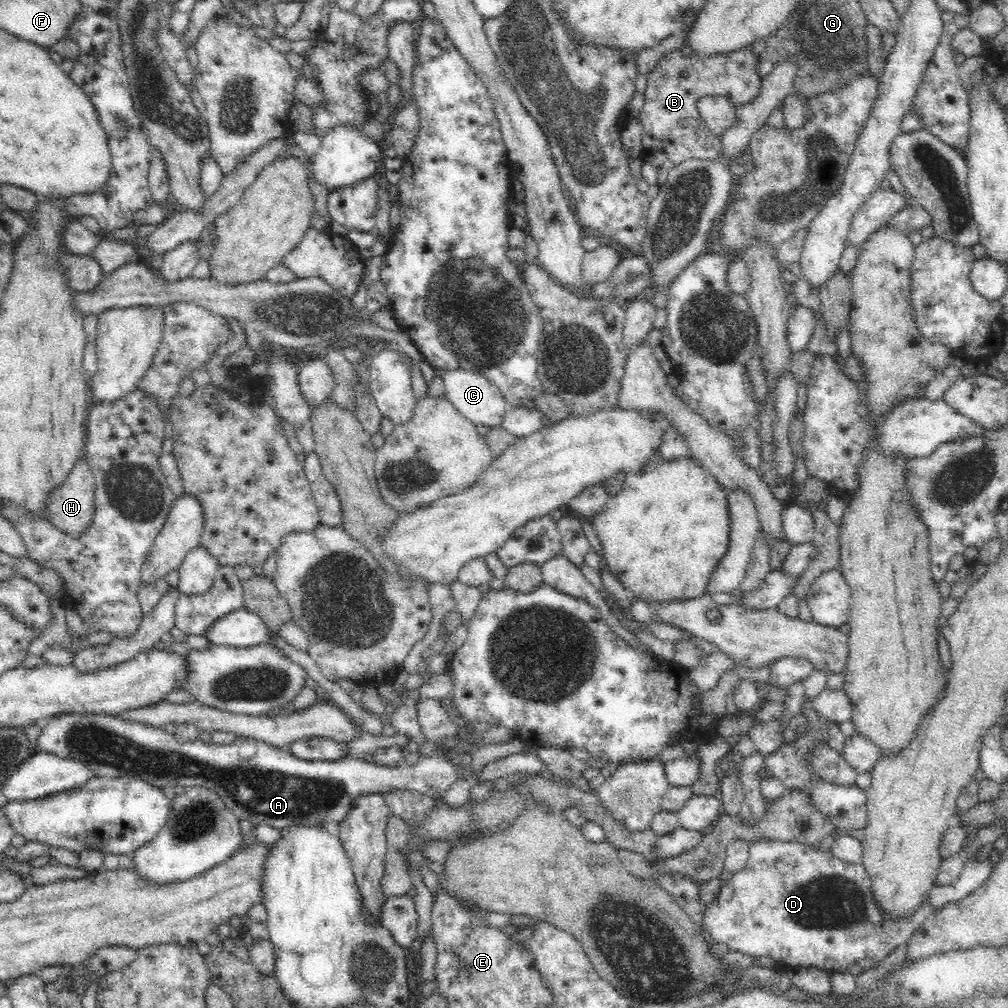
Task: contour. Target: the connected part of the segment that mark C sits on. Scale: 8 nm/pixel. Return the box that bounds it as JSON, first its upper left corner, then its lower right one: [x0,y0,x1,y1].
[435,369,508,427]

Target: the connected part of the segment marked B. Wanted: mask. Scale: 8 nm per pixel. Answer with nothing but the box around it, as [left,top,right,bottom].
[639,46,763,184]

